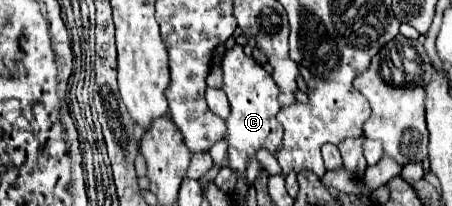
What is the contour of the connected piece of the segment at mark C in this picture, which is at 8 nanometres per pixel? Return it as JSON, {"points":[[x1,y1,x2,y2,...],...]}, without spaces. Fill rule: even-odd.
{"points":[[235,44,221,62,223,68,223,92,227,94,227,100,231,104,231,112,225,118,225,142,227,142,227,160,231,172,237,176,245,176,245,168,251,158,257,156,261,148,269,150,271,154,277,154,281,148,281,124,277,122,279,106,279,86,271,78,269,72,265,72,251,56,243,52,239,44]]}

